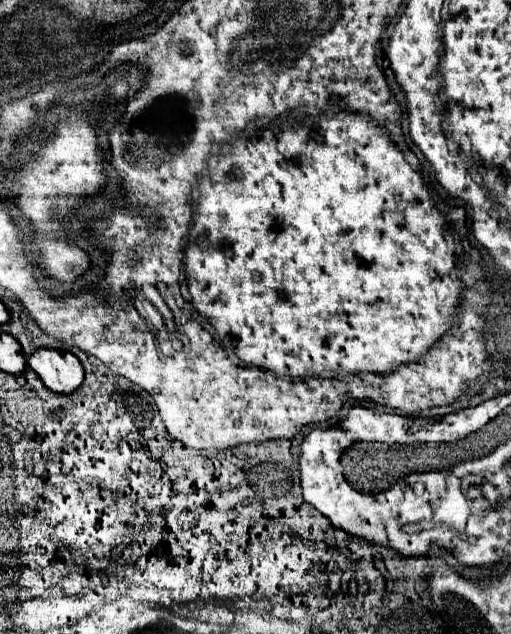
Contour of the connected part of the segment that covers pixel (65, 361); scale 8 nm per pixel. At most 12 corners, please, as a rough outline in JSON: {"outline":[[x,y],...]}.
{"outline":[[40,348],[28,366],[56,394],[72,394],[84,368],[70,352]]}

